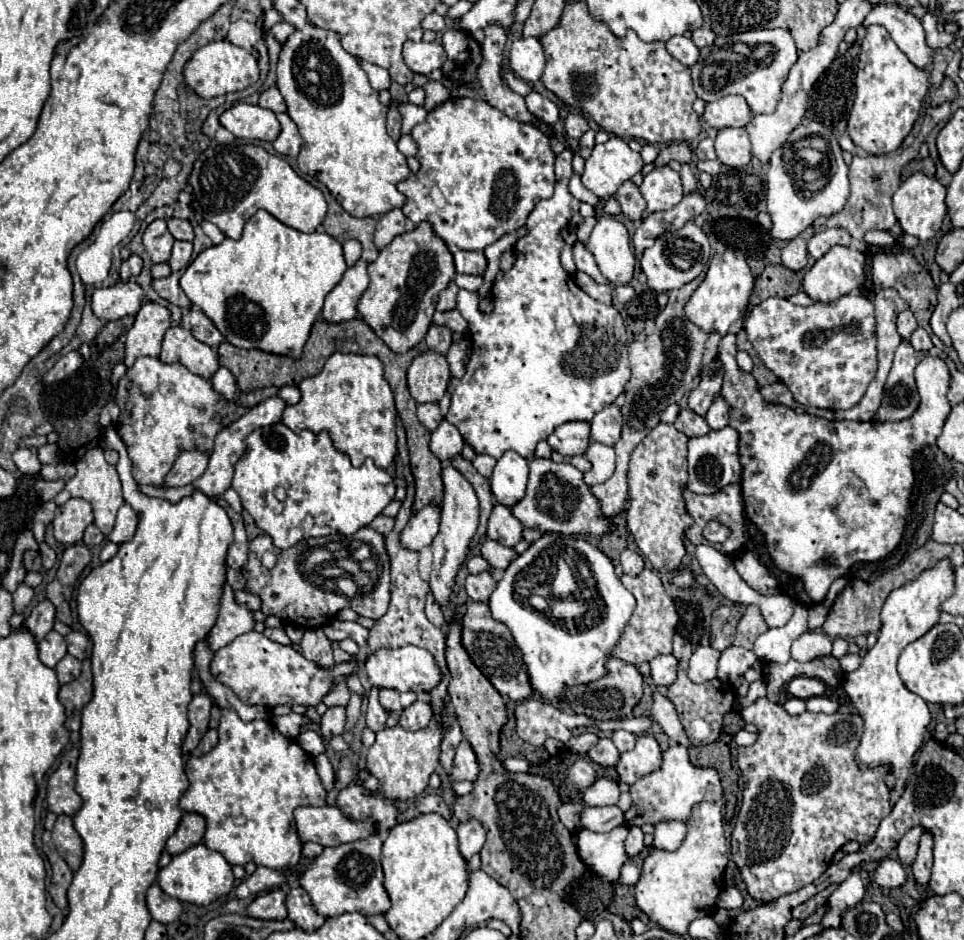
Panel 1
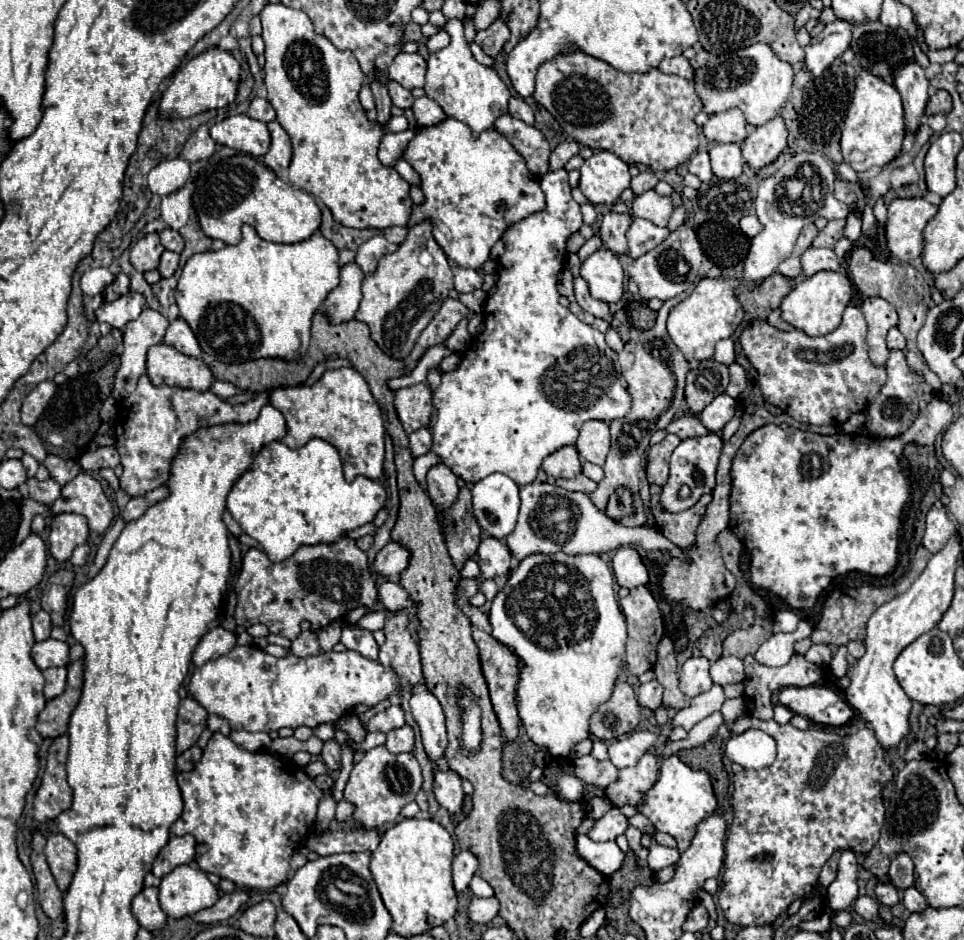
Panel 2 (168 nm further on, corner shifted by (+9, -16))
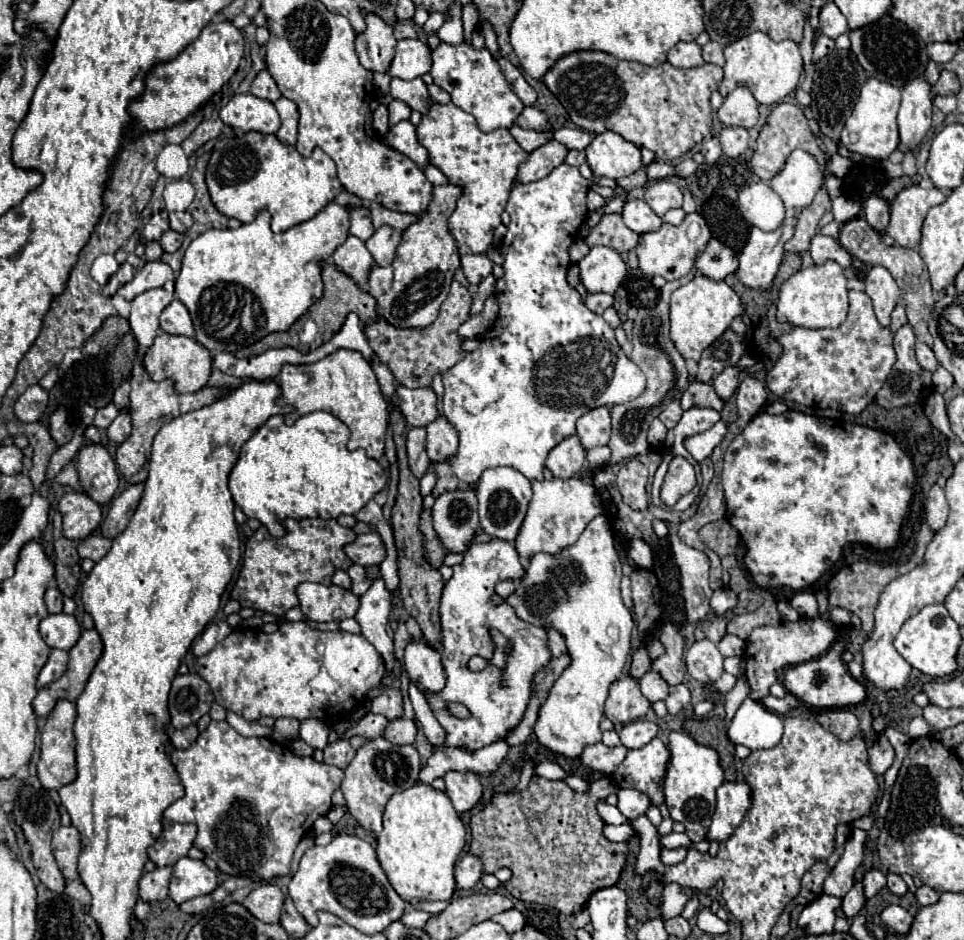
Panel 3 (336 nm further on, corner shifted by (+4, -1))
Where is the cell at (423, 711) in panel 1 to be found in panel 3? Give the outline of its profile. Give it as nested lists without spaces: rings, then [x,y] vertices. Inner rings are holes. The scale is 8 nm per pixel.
[[[395,719],[395,721],[389,721],[383,737],[395,745],[411,745],[415,741],[415,733],[417,733],[417,727],[411,719]]]

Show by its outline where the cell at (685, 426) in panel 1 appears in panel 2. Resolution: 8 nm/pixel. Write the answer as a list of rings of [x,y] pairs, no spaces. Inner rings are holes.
[[[682,416],[678,420],[672,420],[666,428],[666,432],[676,434],[680,440],[686,440],[688,436],[706,436],[708,430],[702,426],[698,416]]]

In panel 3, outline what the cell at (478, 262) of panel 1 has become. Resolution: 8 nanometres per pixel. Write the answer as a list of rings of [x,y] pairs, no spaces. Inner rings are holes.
[[[467,253],[467,255],[461,257],[461,269],[463,269],[469,283],[479,285],[487,275],[491,275],[493,263],[491,263],[491,259],[487,255]]]

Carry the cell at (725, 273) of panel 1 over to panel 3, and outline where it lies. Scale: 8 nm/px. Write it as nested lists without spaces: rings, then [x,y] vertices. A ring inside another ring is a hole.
[[[695,275],[687,285],[671,295],[671,331],[669,337],[683,359],[699,361],[701,353],[731,325],[733,317],[741,315],[743,307],[737,293],[725,281],[711,281],[709,277]]]

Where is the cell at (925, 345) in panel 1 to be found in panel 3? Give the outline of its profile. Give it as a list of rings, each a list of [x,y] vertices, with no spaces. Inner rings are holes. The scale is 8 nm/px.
[[[917,341],[917,343],[915,343],[915,351],[917,351],[917,361],[919,361],[919,365],[921,365],[923,369],[927,369],[927,371],[935,371],[935,369],[939,367],[939,361],[935,359],[933,349],[931,349],[929,345]]]

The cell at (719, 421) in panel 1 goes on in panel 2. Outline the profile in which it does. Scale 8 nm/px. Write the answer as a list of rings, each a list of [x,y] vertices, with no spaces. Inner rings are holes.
[[[720,394],[702,410],[700,420],[708,428],[708,432],[720,432],[726,426],[726,422],[734,416],[734,408],[736,400],[728,394]]]

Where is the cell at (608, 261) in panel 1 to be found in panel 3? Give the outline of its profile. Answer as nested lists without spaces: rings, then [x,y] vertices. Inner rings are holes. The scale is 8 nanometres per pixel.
[[[597,245],[579,261],[579,277],[587,293],[615,293],[627,277],[627,267],[615,249]]]

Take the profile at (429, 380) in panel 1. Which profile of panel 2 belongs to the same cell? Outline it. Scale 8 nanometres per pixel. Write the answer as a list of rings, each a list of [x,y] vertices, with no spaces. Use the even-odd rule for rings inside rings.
[[[426,382],[400,388],[394,396],[394,406],[404,430],[410,434],[418,428],[428,426],[432,416],[432,390]]]

